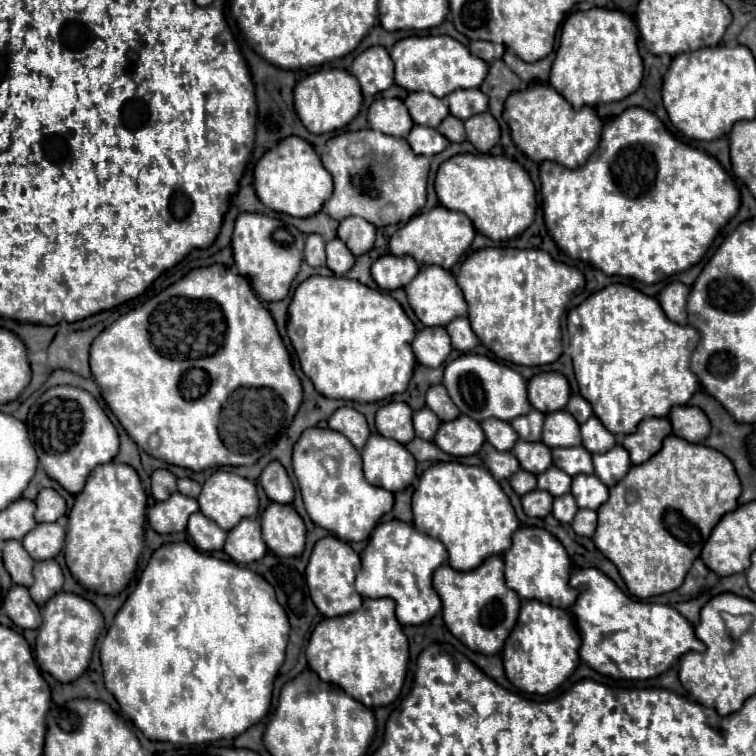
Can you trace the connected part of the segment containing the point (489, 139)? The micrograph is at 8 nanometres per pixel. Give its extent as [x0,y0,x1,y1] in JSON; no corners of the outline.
[465,112,499,152]

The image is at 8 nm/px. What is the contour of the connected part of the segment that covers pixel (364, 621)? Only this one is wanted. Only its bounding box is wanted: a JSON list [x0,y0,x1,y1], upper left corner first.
[307,598,409,708]

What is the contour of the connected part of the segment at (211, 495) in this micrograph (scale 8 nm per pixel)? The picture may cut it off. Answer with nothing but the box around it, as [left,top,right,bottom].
[197,472,259,530]

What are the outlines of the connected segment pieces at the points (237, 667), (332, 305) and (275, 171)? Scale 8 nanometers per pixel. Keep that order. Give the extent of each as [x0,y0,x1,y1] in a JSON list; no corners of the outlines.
[[99,542,289,744],[287,276,417,402],[253,136,333,218]]

